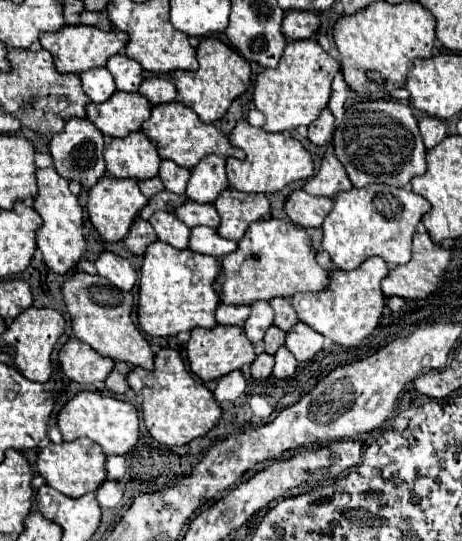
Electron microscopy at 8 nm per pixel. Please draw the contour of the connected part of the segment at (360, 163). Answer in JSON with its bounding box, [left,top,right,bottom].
[333,101,427,187]

